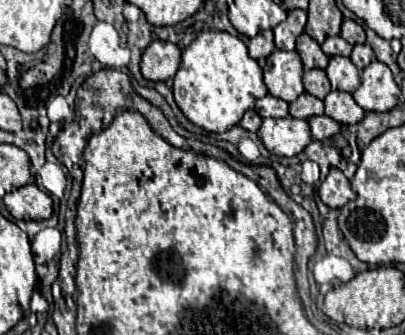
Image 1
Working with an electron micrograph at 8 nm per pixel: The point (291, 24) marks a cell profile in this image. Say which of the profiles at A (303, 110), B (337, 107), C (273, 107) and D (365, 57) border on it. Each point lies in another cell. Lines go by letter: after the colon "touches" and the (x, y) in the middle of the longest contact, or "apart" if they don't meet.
A: apart
B: apart
C: apart
D: apart

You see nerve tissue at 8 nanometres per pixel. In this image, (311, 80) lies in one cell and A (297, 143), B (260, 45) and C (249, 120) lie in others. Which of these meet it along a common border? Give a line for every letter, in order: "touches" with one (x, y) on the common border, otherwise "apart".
A: apart
B: apart
C: apart

